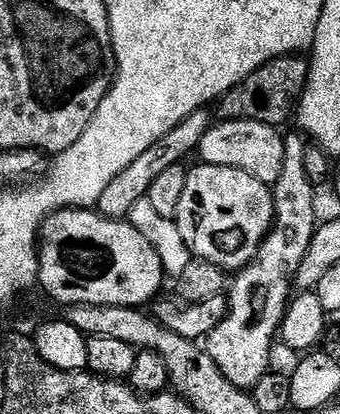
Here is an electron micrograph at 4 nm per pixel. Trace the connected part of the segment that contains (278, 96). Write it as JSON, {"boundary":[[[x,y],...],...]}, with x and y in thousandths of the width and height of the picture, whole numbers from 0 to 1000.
{"boundary":[[[900,135],[806,138],[791,152],[756,162],[744,181],[721,181],[697,210],[685,210],[638,246],[644,292],[741,292],[832,307],[844,290],[871,280],[891,215],[903,208],[909,147]]]}

